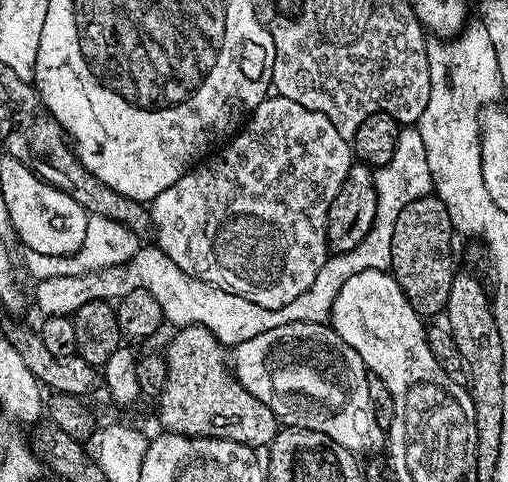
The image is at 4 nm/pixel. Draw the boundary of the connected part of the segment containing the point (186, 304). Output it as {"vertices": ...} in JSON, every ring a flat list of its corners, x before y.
{"vertices":[[405,128,397,135,395,152,386,166,376,167,372,175,372,193,377,193,373,208,373,226,366,232,365,238,353,250,334,253,322,261,315,281,307,292,297,296,290,304,281,309,267,309,254,301,247,300,230,290,222,290,211,283,205,283,191,277,187,272,183,278,171,278,167,270,167,260,153,252,153,244,140,247,125,263,105,266,85,275,55,277,40,280,37,286,37,306,44,317,72,317,83,304,91,302,116,302,129,292,129,278,141,278,143,290,149,290,155,300,159,300,162,317,175,328,204,326,214,334,224,346,235,348,245,340,253,339,263,332,282,327,293,322,326,323,332,315,335,300,343,284,364,270,390,269,391,236,399,212,420,198,428,198,434,193,433,177,427,168,427,152,423,148,423,138,416,128]]}

